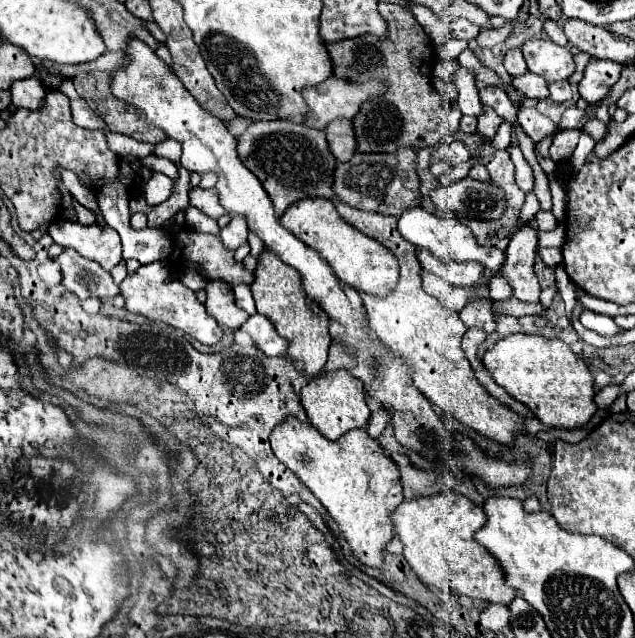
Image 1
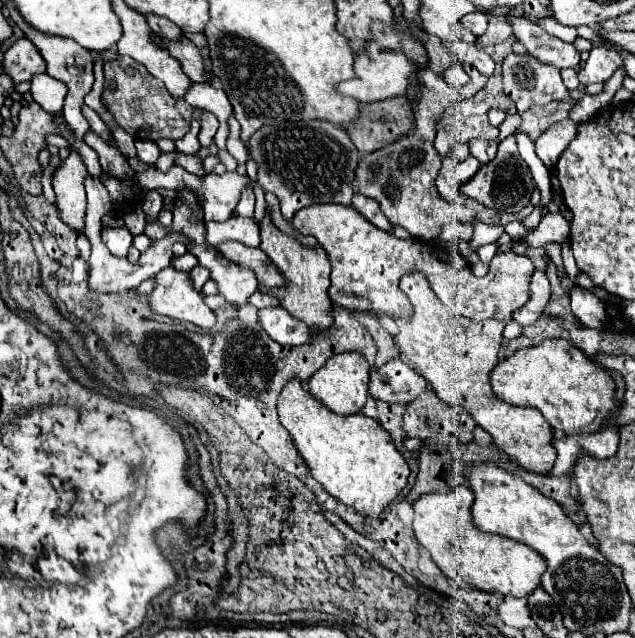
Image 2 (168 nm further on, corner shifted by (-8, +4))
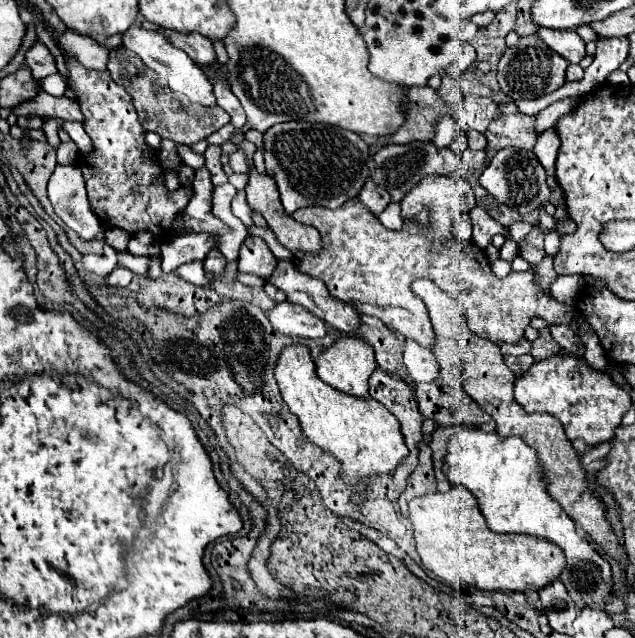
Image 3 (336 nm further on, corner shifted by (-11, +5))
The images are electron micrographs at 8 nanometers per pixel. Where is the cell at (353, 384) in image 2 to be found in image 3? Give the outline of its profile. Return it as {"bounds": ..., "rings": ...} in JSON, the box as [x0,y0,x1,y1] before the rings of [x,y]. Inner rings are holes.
{"bounds":[316,336,376,396],"rings":[[[342,336],[332,346],[322,350],[316,358],[318,376],[332,388],[352,396],[368,396],[368,378],[374,372],[374,368],[376,368],[376,360],[370,344],[366,344],[362,338],[356,336]]]}

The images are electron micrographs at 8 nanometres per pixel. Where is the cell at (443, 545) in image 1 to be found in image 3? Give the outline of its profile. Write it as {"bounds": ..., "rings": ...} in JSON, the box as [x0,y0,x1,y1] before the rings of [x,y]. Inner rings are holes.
{"bounds":[410,486,566,592],"rings":[[[462,486],[448,492],[434,492],[410,500],[410,520],[414,526],[416,552],[424,568],[432,570],[448,584],[470,584],[480,590],[528,592],[540,590],[556,580],[566,564],[564,550],[550,540],[528,534],[494,534],[486,528],[486,520],[476,498]]]}

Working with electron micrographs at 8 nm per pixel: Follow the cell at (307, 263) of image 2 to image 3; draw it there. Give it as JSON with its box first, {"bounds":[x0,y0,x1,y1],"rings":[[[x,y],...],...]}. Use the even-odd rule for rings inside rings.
{"bounds":[246,166,322,252],"rings":[[[254,166],[250,168],[248,172],[248,184],[246,184],[246,198],[248,198],[248,204],[252,210],[260,212],[266,222],[268,222],[268,228],[276,234],[276,238],[290,250],[290,252],[318,252],[322,248],[320,244],[320,234],[316,232],[316,228],[312,226],[306,226],[306,224],[300,224],[296,222],[292,216],[288,216],[284,212],[284,206],[280,202],[280,194],[278,194],[278,188],[276,188],[276,182],[272,180],[272,176],[268,174],[260,174]]]}

